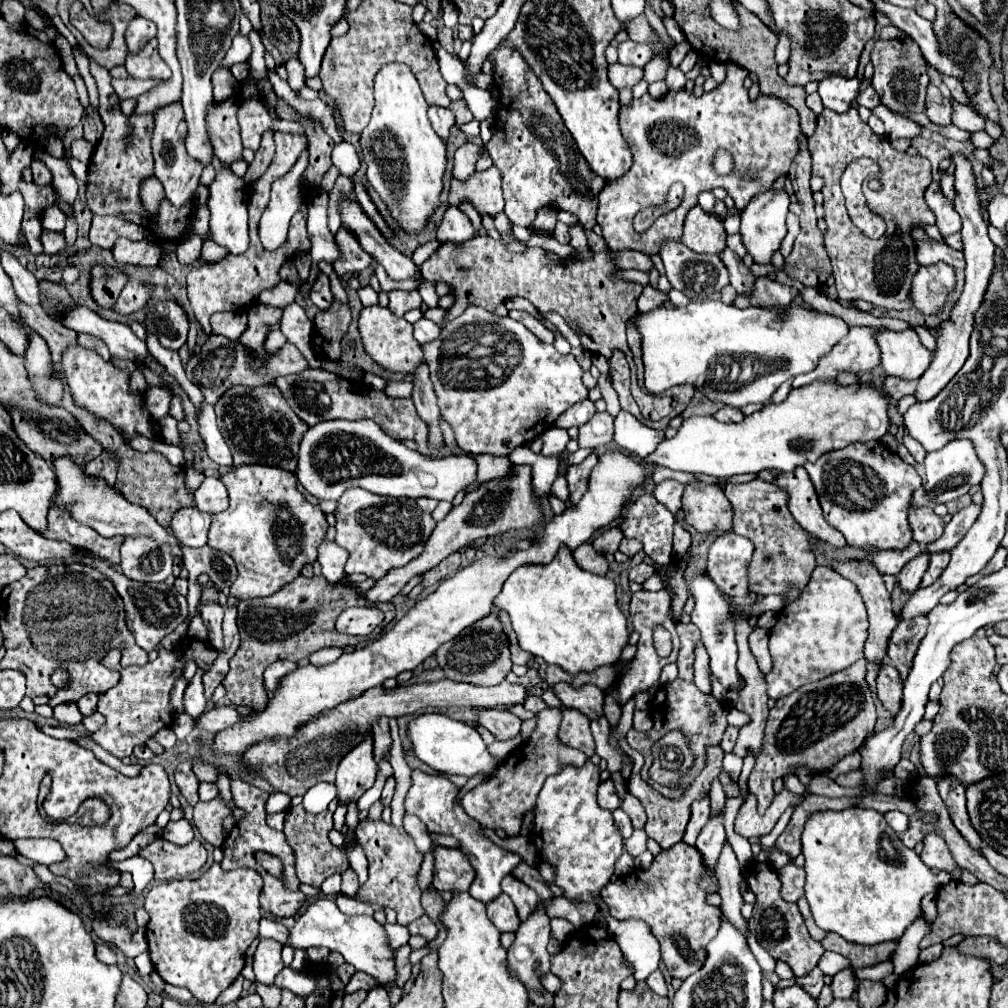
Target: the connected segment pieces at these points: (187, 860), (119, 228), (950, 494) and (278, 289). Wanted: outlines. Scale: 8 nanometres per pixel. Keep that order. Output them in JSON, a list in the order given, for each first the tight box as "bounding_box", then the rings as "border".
[{"bounding_box":[140,838,206,880],"border":[[[158,838],[140,850],[140,856],[146,856],[154,864],[156,880],[184,878],[192,872],[198,872],[206,862],[206,850],[200,840],[192,840],[186,846],[174,846]]]},{"bounding_box":[90,214,144,248],"border":[[[112,214],[112,216],[94,216],[92,228],[90,228],[90,242],[100,248],[112,248],[114,240],[118,236],[126,236],[130,240],[142,240],[144,230],[136,226],[134,222],[128,222],[124,214]]]},{"bounding_box":[910,440,984,508],"border":[[[952,440],[940,452],[930,452],[926,456],[924,464],[926,464],[926,482],[912,492],[910,508],[922,508],[922,506],[936,508],[938,504],[956,500],[962,494],[966,494],[974,484],[980,484],[982,476],[984,476],[984,466],[980,464],[972,444],[968,444],[968,440]]]},{"bounding_box":[258,282,298,308],"border":[[[280,282],[278,286],[270,288],[270,290],[264,290],[258,300],[262,304],[268,304],[268,306],[276,306],[276,308],[286,308],[288,304],[292,304],[296,300],[296,294],[298,294],[298,286],[290,284],[290,282]]]}]

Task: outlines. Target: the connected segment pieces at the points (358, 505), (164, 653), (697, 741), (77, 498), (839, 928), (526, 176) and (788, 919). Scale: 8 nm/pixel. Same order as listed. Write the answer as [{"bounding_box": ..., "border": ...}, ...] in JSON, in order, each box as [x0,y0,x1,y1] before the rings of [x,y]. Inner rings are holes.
[{"bounding_box":[336,488,436,580],"border":[[[362,488],[344,492],[338,500],[336,516],[336,544],[348,550],[346,574],[366,574],[368,578],[378,580],[392,568],[406,566],[418,558],[432,534],[436,522],[434,518],[418,508],[412,498],[392,498],[392,496],[374,496]]]},{"bounding_box":[92,638,216,758],"border":[[[184,638],[180,644],[178,652],[164,650],[162,646],[158,648],[158,658],[154,662],[148,662],[146,666],[128,666],[128,672],[120,672],[120,684],[104,692],[98,700],[98,712],[106,718],[104,726],[92,734],[92,740],[98,742],[104,750],[108,750],[116,758],[126,758],[132,756],[132,750],[136,746],[146,744],[148,738],[152,738],[160,728],[166,728],[172,724],[170,716],[170,690],[176,682],[176,678],[182,676],[182,668],[188,660],[194,660],[202,668],[210,668],[216,650],[208,642],[198,642],[192,638]]]},{"bounding_box":[626,622,728,798],"border":[[[682,622],[676,623],[676,630],[681,641],[681,648],[677,659],[678,676],[672,684],[666,684],[666,686],[658,692],[658,696],[656,696],[656,706],[660,706],[660,710],[662,710],[662,714],[664,714],[664,724],[656,724],[658,730],[653,728],[652,730],[648,730],[648,732],[630,730],[628,736],[626,736],[628,744],[644,756],[644,766],[642,766],[642,770],[640,770],[642,780],[648,782],[652,788],[660,790],[660,792],[662,792],[664,796],[668,796],[668,798],[681,796],[681,791],[693,782],[694,778],[701,772],[702,764],[704,764],[704,748],[706,748],[706,746],[718,746],[718,744],[720,744],[720,736],[722,736],[724,728],[728,726],[728,724],[726,724],[728,706],[716,702],[712,696],[704,696],[704,694],[696,688],[696,684],[694,684],[694,649],[696,648],[696,644],[700,642],[700,630],[691,622],[688,624]],[[712,714],[714,714],[714,724],[710,724],[710,716],[712,716]],[[670,730],[682,730],[682,734],[686,736],[688,746],[695,756],[690,771],[680,779],[679,785],[676,788],[669,788],[658,784],[658,782],[654,782],[654,780],[650,780],[650,776],[648,776],[648,768],[650,768],[650,764],[652,764],[650,748],[652,748],[652,744],[654,744],[656,740],[660,740],[660,738],[662,738],[666,732],[670,732]]]},{"bounding_box":[52,456,180,556],"border":[[[72,456],[56,458],[56,460],[52,460],[52,466],[54,466],[54,472],[56,472],[56,484],[58,484],[52,508],[60,508],[60,510],[68,512],[72,520],[76,520],[80,524],[88,524],[90,528],[94,528],[104,538],[134,536],[134,534],[154,536],[156,540],[170,542],[172,554],[180,556],[180,546],[176,544],[176,540],[156,522],[156,518],[146,508],[140,508],[138,504],[124,500],[124,496],[120,496],[120,492],[116,492],[116,488],[110,486],[100,476],[86,474],[84,468],[72,460]]]},{"bounding_box":[802,808,948,944],"border":[[[848,808],[840,812],[814,812],[802,832],[802,854],[806,856],[806,900],[810,904],[816,924],[822,930],[832,930],[856,944],[878,944],[886,940],[898,940],[904,930],[912,924],[912,920],[920,916],[920,900],[948,882],[944,880],[946,872],[932,874],[930,868],[920,862],[920,856],[914,850],[906,848],[896,836],[896,832],[892,832],[892,828],[884,824],[882,814],[876,810]],[[884,836],[896,848],[898,858],[888,858],[884,854]]]},{"bounding_box":[485,48,606,228],"border":[[[496,48],[496,50],[488,56],[488,60],[494,64],[494,78],[498,78],[496,86],[498,86],[498,92],[500,92],[500,102],[498,102],[498,106],[496,106],[496,132],[494,127],[493,136],[488,144],[485,144],[485,148],[490,152],[490,157],[492,158],[494,166],[500,170],[502,175],[502,190],[504,190],[504,202],[506,202],[506,216],[510,218],[512,224],[516,224],[516,226],[526,226],[526,228],[528,228],[528,226],[534,224],[534,220],[536,220],[536,212],[538,212],[540,208],[544,208],[544,206],[556,206],[558,210],[566,210],[566,212],[578,216],[578,220],[582,222],[584,228],[594,228],[594,226],[596,226],[598,194],[600,194],[600,188],[604,186],[606,180],[604,180],[602,176],[598,176],[596,172],[592,172],[592,168],[588,166],[588,162],[584,160],[584,156],[582,156],[580,150],[576,148],[576,142],[572,140],[572,134],[564,128],[564,122],[560,120],[560,114],[556,112],[556,106],[554,106],[552,100],[546,96],[546,92],[544,92],[544,88],[542,88],[540,80],[538,80],[538,78],[534,76],[534,72],[528,68],[528,64],[526,64],[524,58],[520,56],[520,52],[510,50],[510,48]]]},{"bounding_box":[744,862,824,976],"border":[[[750,862],[746,866],[746,870],[744,870],[744,878],[746,878],[750,890],[756,894],[754,912],[752,912],[752,918],[748,920],[750,932],[756,934],[760,946],[774,960],[786,962],[796,976],[806,976],[812,968],[818,966],[820,958],[824,956],[824,948],[820,946],[820,942],[810,938],[810,934],[808,934],[808,930],[804,926],[804,918],[798,912],[798,906],[782,900],[782,896],[780,896],[780,880],[778,880],[776,870],[772,870],[770,864]]]}]

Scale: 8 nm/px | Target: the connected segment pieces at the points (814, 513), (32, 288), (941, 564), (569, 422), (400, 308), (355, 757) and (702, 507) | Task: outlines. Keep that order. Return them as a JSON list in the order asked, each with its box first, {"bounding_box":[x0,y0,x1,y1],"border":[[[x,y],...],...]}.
[{"bounding_box":[758,466,846,548],"border":[[[802,466],[792,472],[762,470],[762,472],[758,472],[758,478],[782,488],[788,494],[788,510],[806,532],[810,532],[812,536],[826,540],[838,548],[842,548],[846,544],[844,536],[840,536],[840,532],[836,528],[832,528],[826,522],[824,514],[820,512],[820,502],[816,500],[812,480],[808,478],[808,472],[804,472]]]},{"bounding_box":[2,252,40,306],"border":[[[2,252],[2,266],[4,266],[6,274],[12,278],[12,286],[16,290],[16,296],[20,298],[20,302],[24,302],[28,306],[40,304],[38,280],[34,278],[34,274],[30,270],[26,270],[10,252]]]},{"bounding_box":[920,552,950,586],"border":[[[936,552],[936,554],[932,554],[930,566],[928,566],[928,570],[926,570],[920,586],[930,586],[930,584],[934,584],[934,582],[938,580],[940,572],[944,572],[944,568],[948,566],[948,560],[950,560],[950,552]]]},{"bounding_box":[556,400,596,428],"border":[[[584,400],[584,402],[578,402],[578,404],[574,404],[572,408],[568,408],[568,412],[564,412],[564,414],[560,416],[560,420],[556,420],[556,426],[560,426],[560,428],[570,428],[570,426],[580,428],[580,426],[586,424],[594,414],[596,414],[594,402],[592,402],[592,400]]]},{"bounding_box":[388,290,422,316],"border":[[[392,290],[388,292],[390,296],[390,304],[388,308],[396,314],[396,316],[404,316],[408,310],[412,308],[420,308],[422,298],[418,292],[406,292],[406,290]]]},{"bounding_box":[336,736,376,802],"border":[[[366,736],[356,748],[352,748],[338,764],[336,774],[336,788],[340,802],[358,800],[376,778],[376,758],[374,758],[374,744],[372,736]]]},{"bounding_box":[682,482,732,532],"border":[[[702,482],[686,484],[682,510],[686,514],[686,524],[694,526],[700,532],[732,530],[732,510],[728,498],[718,486],[708,486]]]}]

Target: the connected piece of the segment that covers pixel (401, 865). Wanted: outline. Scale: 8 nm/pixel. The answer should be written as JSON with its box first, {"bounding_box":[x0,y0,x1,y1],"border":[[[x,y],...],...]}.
{"bounding_box":[356,820,424,926],"border":[[[362,820],[358,824],[358,832],[356,838],[360,842],[360,846],[366,852],[366,858],[370,862],[368,866],[368,880],[366,884],[358,890],[358,898],[370,904],[376,904],[380,908],[392,908],[398,916],[398,924],[408,926],[410,922],[414,922],[416,918],[420,918],[424,914],[422,906],[420,906],[420,888],[416,884],[416,874],[420,870],[420,862],[422,862],[422,854],[416,850],[412,838],[406,834],[404,828],[394,828],[392,824],[384,824],[380,822],[372,822],[372,820]]]}

